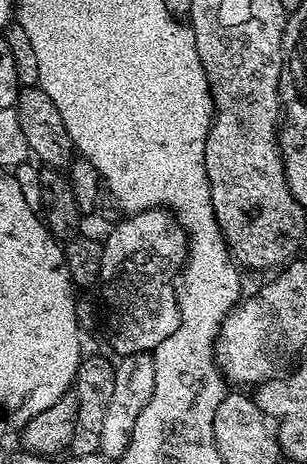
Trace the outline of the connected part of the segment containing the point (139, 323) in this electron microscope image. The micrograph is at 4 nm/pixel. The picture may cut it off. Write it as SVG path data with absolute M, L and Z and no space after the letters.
M165 208L135 212L103 238L99 282L110 311L110 345L115 356L152 353L179 328L176 280L188 251L186 231Z

